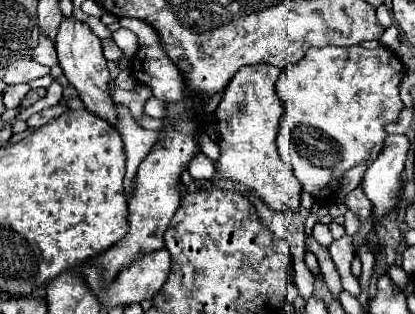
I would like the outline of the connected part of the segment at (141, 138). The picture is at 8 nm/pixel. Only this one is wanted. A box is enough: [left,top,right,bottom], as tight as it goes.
[117,104,163,196]

